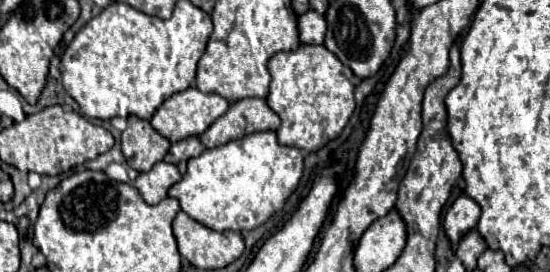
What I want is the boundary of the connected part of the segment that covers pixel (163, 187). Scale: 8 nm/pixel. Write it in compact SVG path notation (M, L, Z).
M159 161L153 165L151 171L141 173L133 185L137 187L137 191L141 193L141 197L147 205L157 205L161 199L167 197L169 187L173 183L177 183L179 179L181 179L181 175L175 165Z

